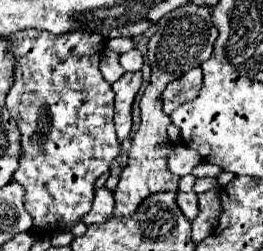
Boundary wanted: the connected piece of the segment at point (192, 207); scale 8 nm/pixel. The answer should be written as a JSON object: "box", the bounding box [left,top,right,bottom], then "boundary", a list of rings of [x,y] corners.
{"box":[177,192,199,220],"boundary":[[[177,192],[177,202],[179,202],[179,208],[183,210],[183,214],[189,218],[189,220],[195,220],[195,216],[199,214],[199,202],[197,202],[197,194],[195,192]]]}

